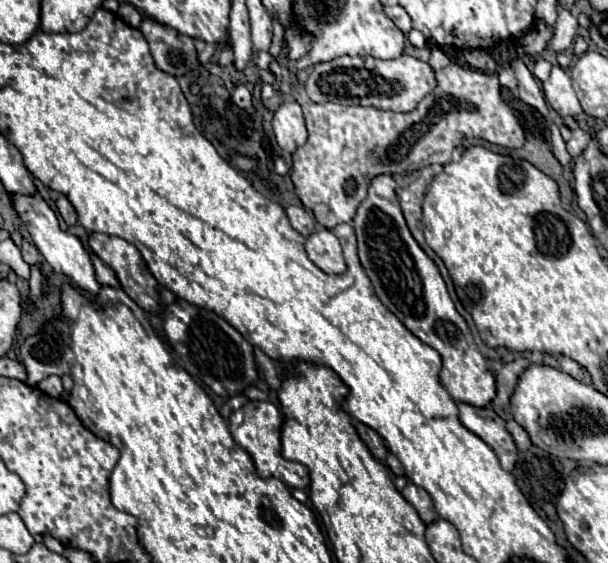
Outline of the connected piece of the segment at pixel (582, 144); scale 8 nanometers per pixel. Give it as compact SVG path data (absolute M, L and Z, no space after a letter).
M575 128L575 130L571 132L569 142L567 142L567 150L569 150L569 154L571 154L573 158L577 158L577 156L587 148L589 142L591 142L589 132L585 132L585 130L581 130L581 128Z

